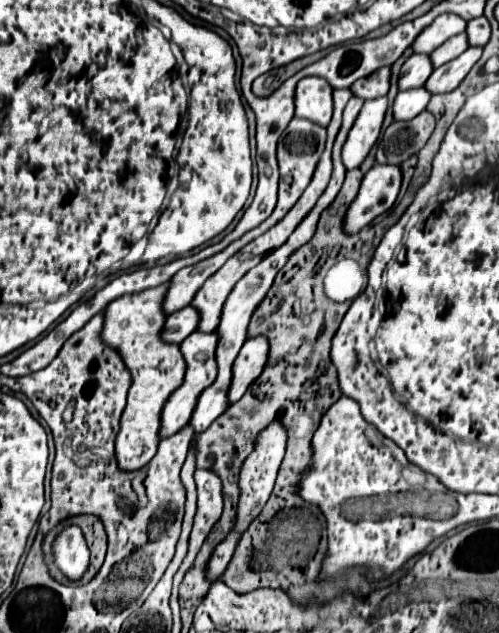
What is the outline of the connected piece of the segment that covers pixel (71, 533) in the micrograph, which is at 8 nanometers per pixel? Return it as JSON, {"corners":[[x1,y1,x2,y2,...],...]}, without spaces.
{"corners":[[64,526,52,542,52,556,58,570,68,580,80,580,90,566,90,550,78,526]]}

